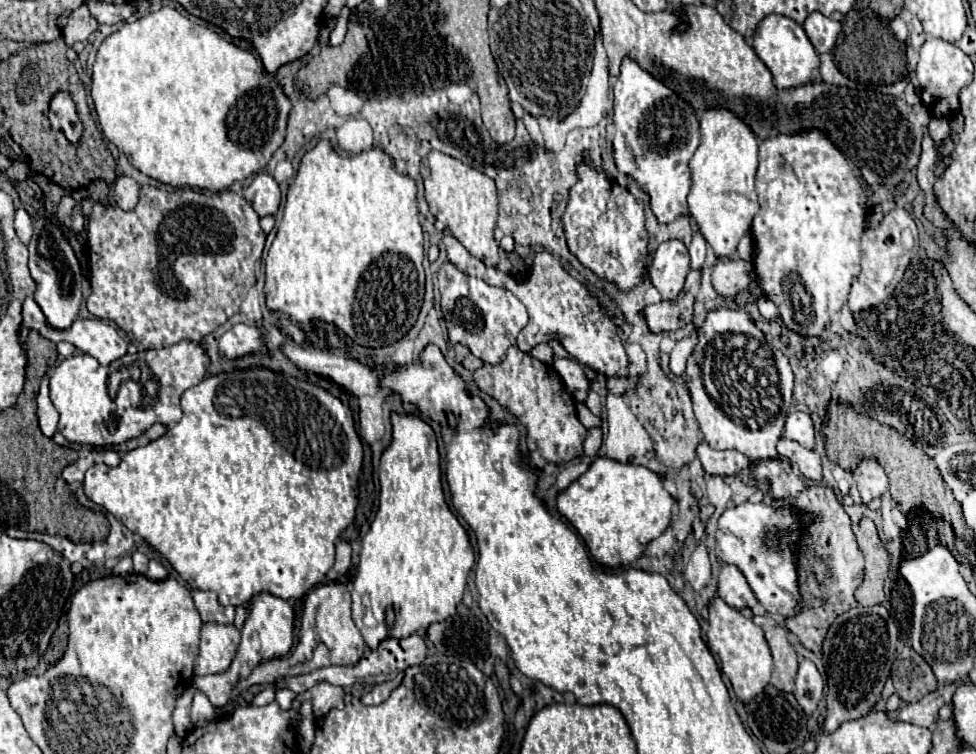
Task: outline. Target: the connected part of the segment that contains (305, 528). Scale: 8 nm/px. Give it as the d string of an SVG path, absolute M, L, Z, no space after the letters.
M266 367L236 369L230 373L208 375L198 385L182 393L180 407L184 411L184 417L178 423L170 425L168 431L156 441L150 441L144 447L136 447L128 451L122 457L120 465L116 467L92 465L92 469L88 469L86 479L84 479L86 497L92 499L96 505L104 507L120 523L124 523L132 533L138 533L154 549L158 549L192 589L214 591L222 605L234 605L234 607L242 605L244 601L250 601L256 593L262 593L262 591L272 593L282 599L304 597L310 589L314 589L326 579L328 569L334 565L334 543L340 537L340 533L354 522L356 510L360 509L358 493L362 467L372 465L371 448L363 447L370 445L365 441L362 443L350 409L342 405L338 397L330 395L326 389L310 381L302 381L284 371L272 371Z

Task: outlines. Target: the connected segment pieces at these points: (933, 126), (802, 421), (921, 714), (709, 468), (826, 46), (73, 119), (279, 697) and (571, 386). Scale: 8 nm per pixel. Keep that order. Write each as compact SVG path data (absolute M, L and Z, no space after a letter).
M932 119L932 121L928 123L926 131L928 131L930 139L934 141L934 147L936 147L936 149L942 147L944 139L948 139L948 135L950 135L950 127L948 127L948 121L946 121L946 119Z
M794 411L786 417L786 433L784 437L798 441L806 449L814 449L816 445L816 431L814 431L814 421L810 419L808 413Z
M954 683L942 685L936 691L928 693L924 699L906 705L898 711L898 721L906 721L912 725L920 725L920 727L930 727L938 717L938 709L942 705L952 703L952 695L954 695L956 687L958 685L954 685Z
M700 443L698 445L698 457L702 461L702 467L706 473L710 475L736 475L740 473L744 467L750 465L750 461L734 449L724 449L724 451L716 451L712 449L708 443Z
M814 11L806 17L806 21L802 23L810 43L814 45L816 53L826 53L832 49L832 45L836 43L836 37L840 33L840 23L828 19L826 15Z
M68 91L54 93L54 97L50 101L48 119L50 119L52 129L62 131L72 145L78 145L80 135L82 135L82 121L78 117L76 105L74 105Z
M282 687L282 689L276 689L276 703L278 703L282 709L290 709L294 697L296 697L296 693L292 693L290 689L284 689L284 687Z
M554 357L552 359L552 367L558 371L558 375L564 381L564 387L568 389L568 393L574 397L574 401L582 403L586 401L588 389L590 389L590 381L582 369L582 365L570 357Z

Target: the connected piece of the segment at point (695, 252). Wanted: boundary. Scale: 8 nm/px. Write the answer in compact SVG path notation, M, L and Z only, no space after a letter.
M694 227L694 239L690 245L690 257L692 257L692 269L702 271L704 269L704 257L706 257L706 239L696 231Z

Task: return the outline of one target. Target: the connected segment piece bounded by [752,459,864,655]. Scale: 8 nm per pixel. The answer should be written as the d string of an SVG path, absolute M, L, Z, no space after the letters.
M768 459L768 461L760 461L756 463L754 471L752 471L754 479L768 479L770 481L770 493L774 499L784 499L784 497L792 497L794 505L798 509L804 511L804 523L808 525L804 531L804 539L798 543L798 573L800 573L800 591L802 591L802 603L800 603L800 613L792 619L786 621L788 629L800 639L800 643L810 649L812 653L820 655L822 653L822 641L826 637L828 627L832 625L832 621L848 611L850 607L856 607L856 599L854 599L854 591L856 587L862 583L864 577L864 557L862 551L856 545L856 537L852 531L852 523L850 517L846 515L842 503L836 499L834 491L830 487L806 487L792 471L790 471L790 463L782 461L782 459Z

